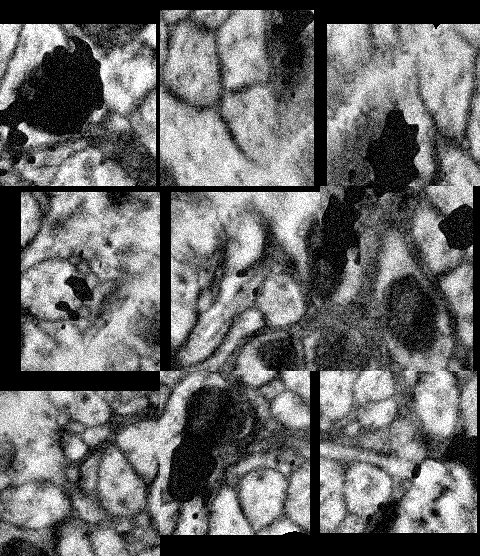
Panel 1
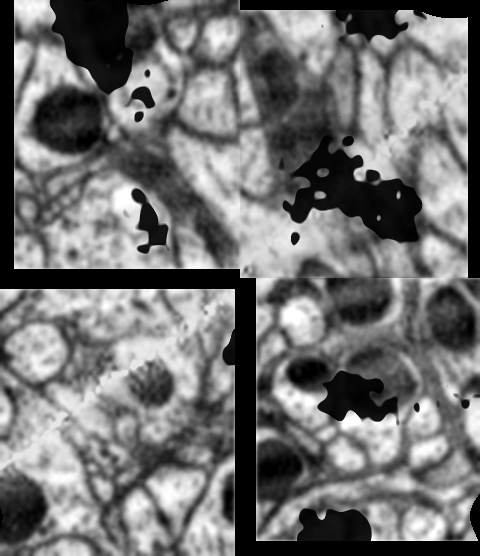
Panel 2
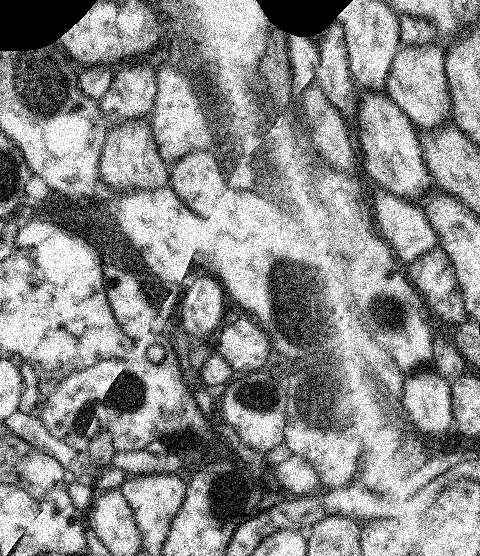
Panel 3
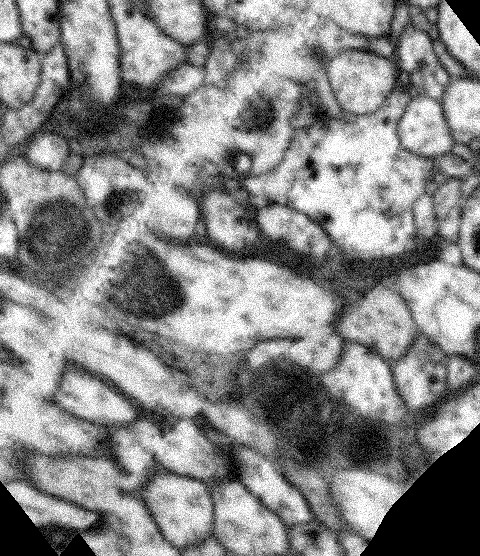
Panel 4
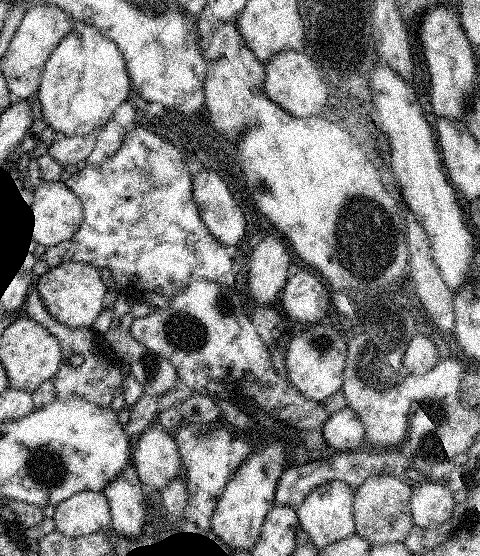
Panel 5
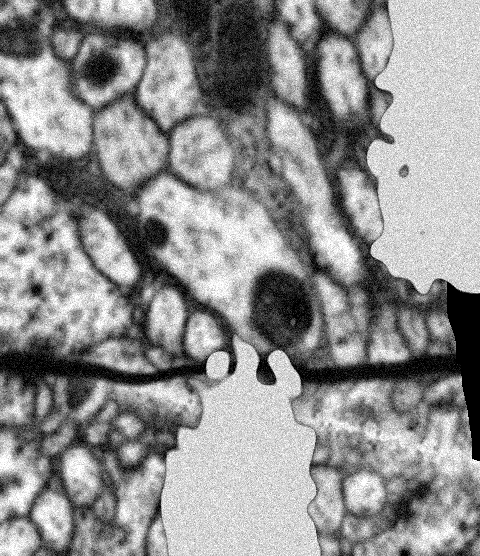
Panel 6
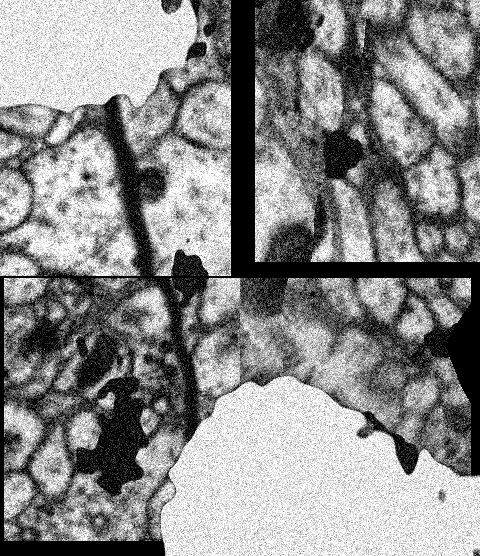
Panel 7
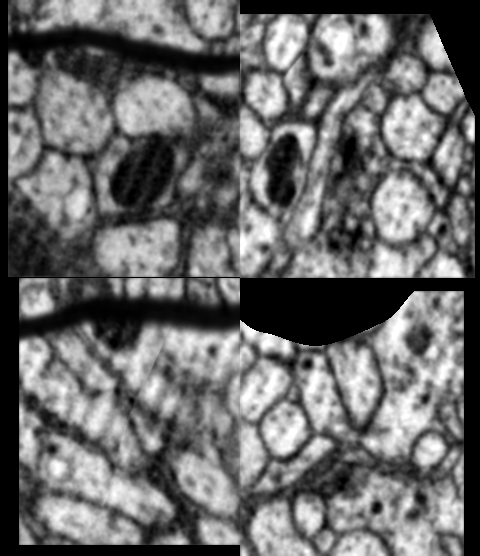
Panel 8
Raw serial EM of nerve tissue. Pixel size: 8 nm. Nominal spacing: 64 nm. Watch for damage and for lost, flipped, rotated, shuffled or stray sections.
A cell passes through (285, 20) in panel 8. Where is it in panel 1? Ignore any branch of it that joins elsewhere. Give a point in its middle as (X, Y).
(37, 505)

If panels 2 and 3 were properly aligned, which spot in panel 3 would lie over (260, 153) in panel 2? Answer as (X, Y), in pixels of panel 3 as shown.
(210, 172)

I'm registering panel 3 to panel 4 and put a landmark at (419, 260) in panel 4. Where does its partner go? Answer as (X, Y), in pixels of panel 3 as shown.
(66, 201)

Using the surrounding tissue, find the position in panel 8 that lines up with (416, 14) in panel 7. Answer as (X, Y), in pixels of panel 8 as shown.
(129, 540)

